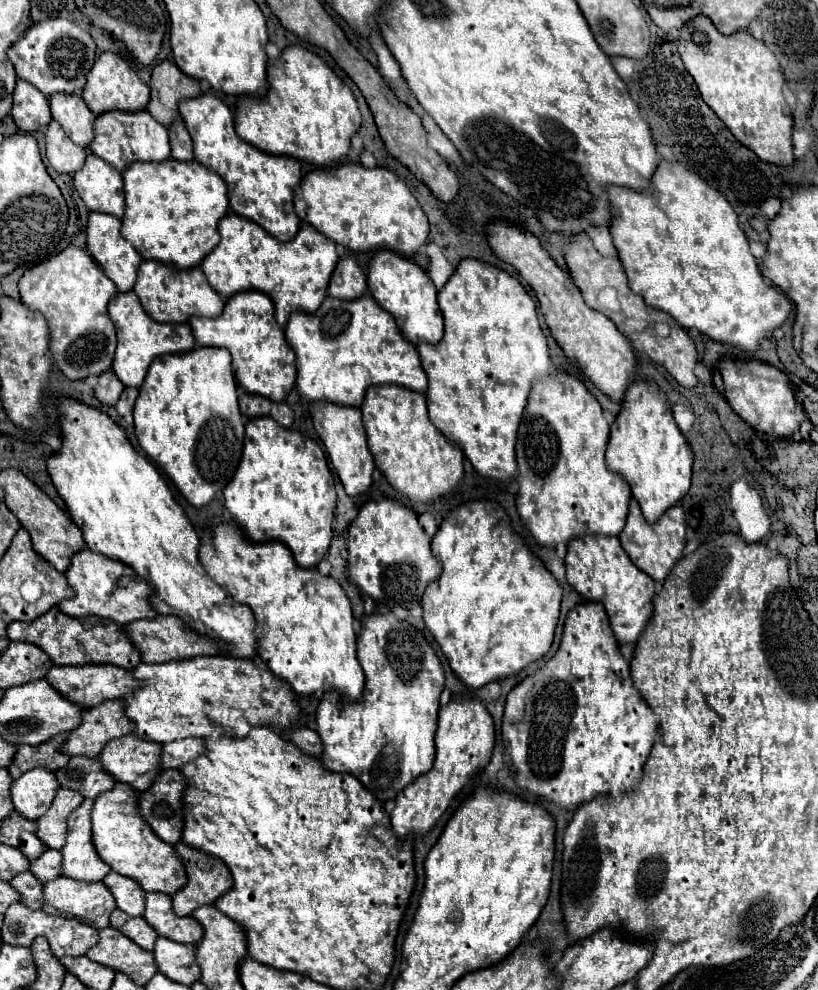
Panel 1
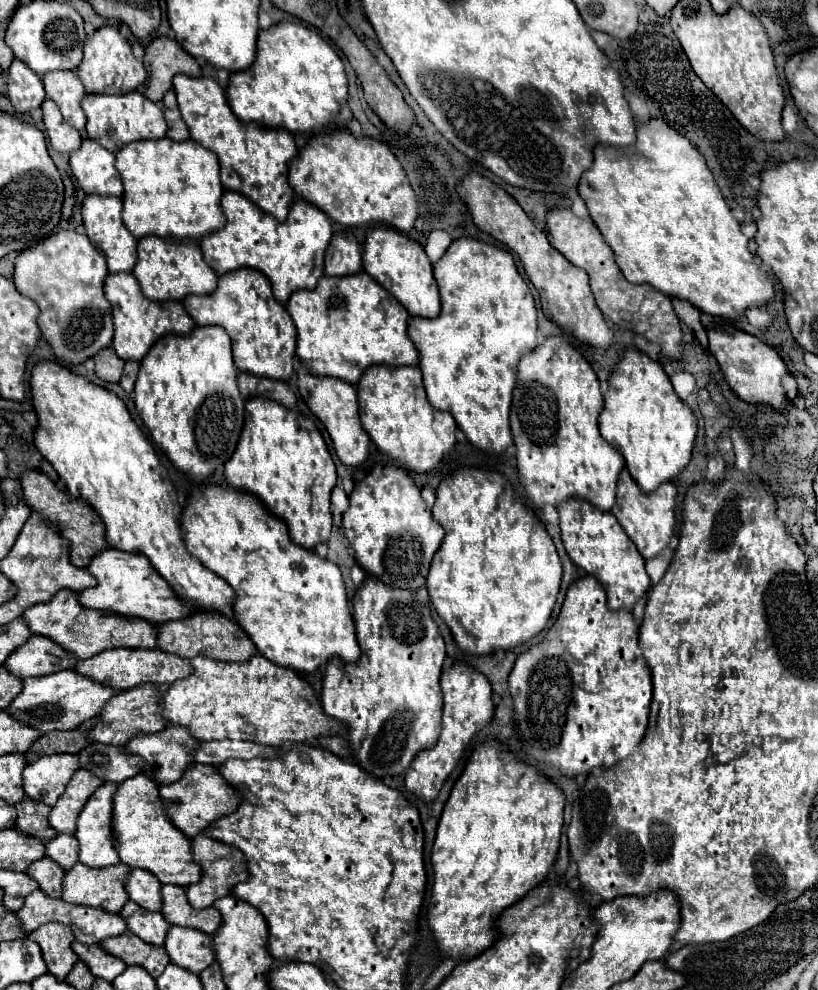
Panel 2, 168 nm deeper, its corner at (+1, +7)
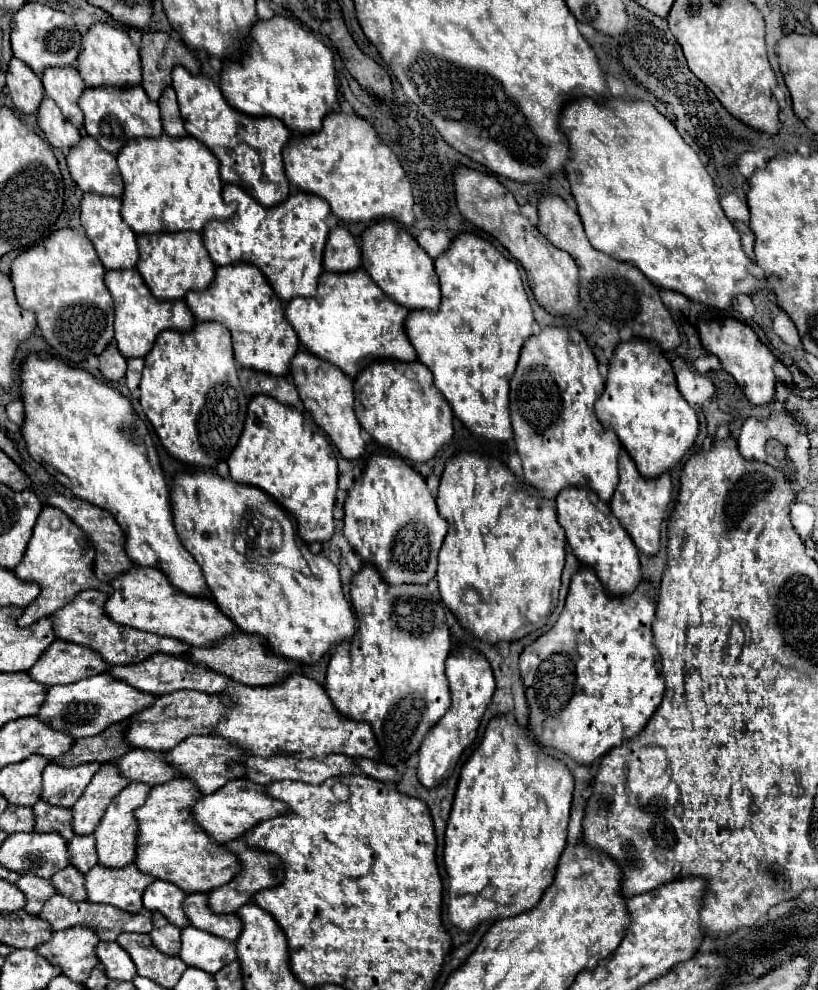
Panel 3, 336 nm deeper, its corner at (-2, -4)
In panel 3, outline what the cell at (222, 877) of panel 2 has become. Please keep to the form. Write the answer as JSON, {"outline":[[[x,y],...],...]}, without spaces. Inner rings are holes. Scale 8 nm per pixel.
{"outline":[[[237,838],[233,842],[227,844],[227,848],[239,856],[241,864],[243,864],[243,870],[239,876],[235,876],[229,884],[225,886],[219,886],[215,888],[211,894],[209,894],[209,904],[211,904],[211,910],[215,914],[223,914],[223,912],[237,912],[243,904],[251,902],[251,898],[261,892],[261,890],[267,890],[267,888],[275,888],[283,882],[283,876],[285,876],[285,870],[283,870],[283,862],[279,860],[279,856],[275,854],[269,854],[269,852],[263,852],[263,850],[257,850],[257,848],[251,848],[243,838]]]}

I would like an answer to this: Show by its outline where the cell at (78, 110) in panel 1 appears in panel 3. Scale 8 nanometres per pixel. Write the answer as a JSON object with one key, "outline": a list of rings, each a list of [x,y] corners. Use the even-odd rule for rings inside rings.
{"outline":[[[75,66],[47,68],[47,72],[43,72],[41,80],[45,86],[45,94],[57,102],[63,116],[67,116],[67,120],[73,126],[81,128],[83,112],[77,106],[77,100],[79,100],[81,92],[85,90],[85,84],[83,84],[83,78],[79,76],[77,68]]]}

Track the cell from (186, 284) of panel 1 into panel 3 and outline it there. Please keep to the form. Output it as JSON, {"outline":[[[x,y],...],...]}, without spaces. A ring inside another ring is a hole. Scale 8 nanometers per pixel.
{"outline":[[[157,232],[137,236],[139,262],[137,270],[143,276],[145,284],[159,300],[177,300],[183,298],[189,290],[205,290],[213,276],[215,264],[209,258],[209,252],[203,246],[199,232]]]}

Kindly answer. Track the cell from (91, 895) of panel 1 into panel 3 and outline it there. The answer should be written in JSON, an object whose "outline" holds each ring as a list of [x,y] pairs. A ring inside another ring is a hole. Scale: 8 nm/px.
{"outline":[[[97,864],[85,876],[87,900],[99,904],[113,904],[127,912],[139,912],[143,908],[141,896],[155,878],[139,872],[135,864],[127,864],[127,868],[103,868]]]}

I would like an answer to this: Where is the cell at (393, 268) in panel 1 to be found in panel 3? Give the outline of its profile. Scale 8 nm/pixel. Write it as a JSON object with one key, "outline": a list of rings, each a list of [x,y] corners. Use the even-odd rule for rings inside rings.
{"outline":[[[381,220],[379,224],[367,226],[361,234],[361,266],[369,272],[375,284],[383,292],[387,292],[387,296],[391,296],[393,302],[409,310],[439,308],[441,292],[433,260],[409,234],[409,230],[403,228],[403,224],[391,224],[391,220]]]}

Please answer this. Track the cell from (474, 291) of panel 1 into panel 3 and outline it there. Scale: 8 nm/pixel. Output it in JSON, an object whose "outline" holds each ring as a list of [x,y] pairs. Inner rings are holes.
{"outline":[[[459,234],[449,248],[435,258],[441,282],[441,304],[435,312],[411,310],[405,320],[407,336],[417,358],[433,372],[435,386],[451,404],[455,416],[477,436],[507,442],[513,438],[509,420],[509,376],[513,376],[523,342],[533,334],[533,310],[515,262],[507,260],[491,242],[475,234]]]}

